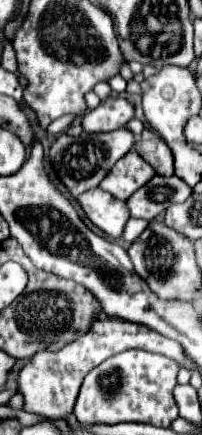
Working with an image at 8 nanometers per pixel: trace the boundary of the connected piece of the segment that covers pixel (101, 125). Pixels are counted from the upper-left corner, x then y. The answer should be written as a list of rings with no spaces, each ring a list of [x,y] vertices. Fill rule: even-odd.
[[[107,97],[93,111],[87,111],[81,119],[81,127],[87,133],[109,133],[127,125],[133,119],[133,105],[123,97]]]

